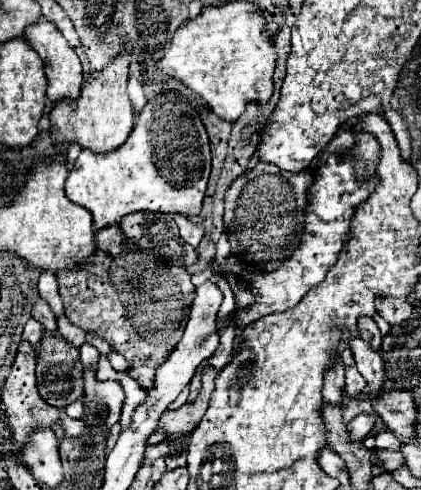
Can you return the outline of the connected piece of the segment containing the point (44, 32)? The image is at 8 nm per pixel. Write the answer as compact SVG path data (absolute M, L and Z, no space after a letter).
M41 17L41 23L37 23L37 27L29 27L29 31L25 31L23 39L31 45L31 49L41 57L41 61L45 65L45 75L47 75L47 81L49 81L47 97L53 103L57 103L61 99L77 101L79 93L81 93L81 85L85 81L83 71L81 71L81 61L75 55L75 51L69 47L69 43L65 41L65 37L57 31L57 27Z

